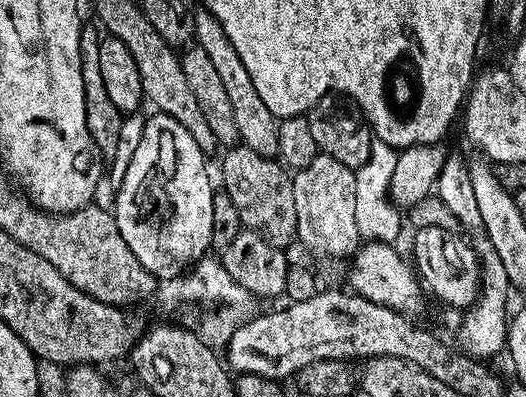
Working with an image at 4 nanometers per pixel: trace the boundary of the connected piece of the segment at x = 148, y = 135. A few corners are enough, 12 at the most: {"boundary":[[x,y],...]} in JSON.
{"boundary":[[156,112],[111,212],[153,277],[210,252],[215,186]]}

